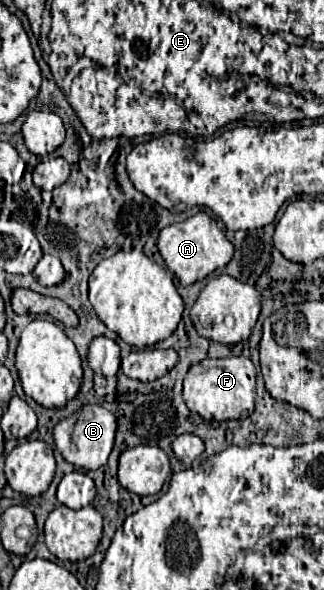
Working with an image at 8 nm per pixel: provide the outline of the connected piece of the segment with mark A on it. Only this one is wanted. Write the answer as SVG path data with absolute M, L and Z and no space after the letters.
M200 211L182 223L164 227L158 237L158 251L164 257L168 269L180 279L180 285L192 285L196 281L202 281L212 271L226 267L234 255L234 245L222 233L216 221L204 211Z

